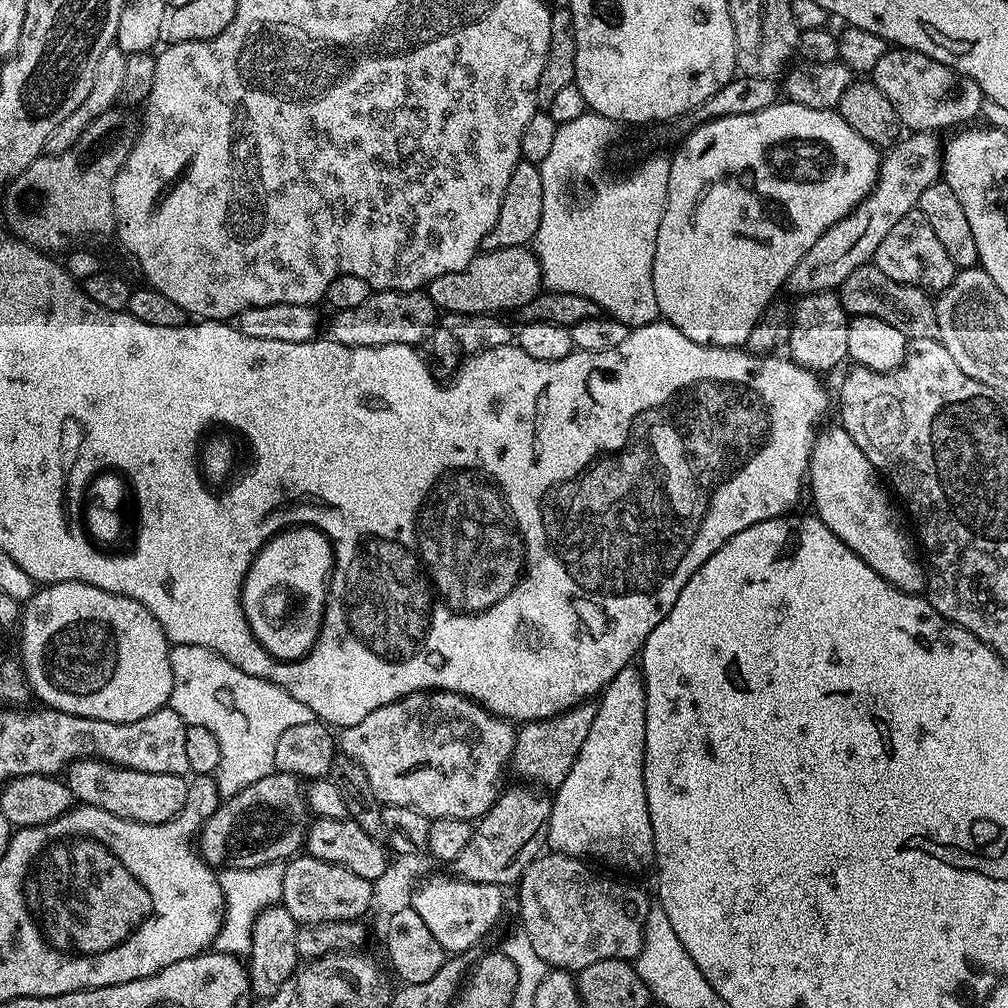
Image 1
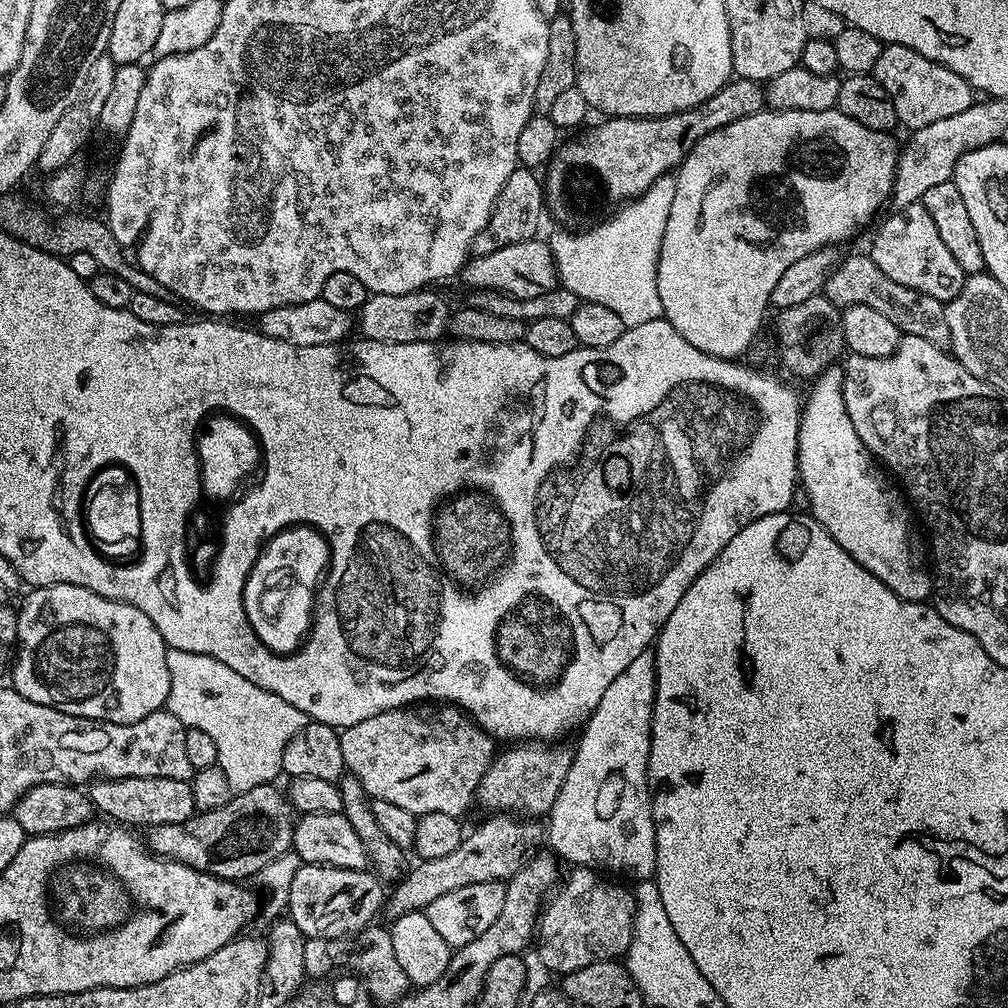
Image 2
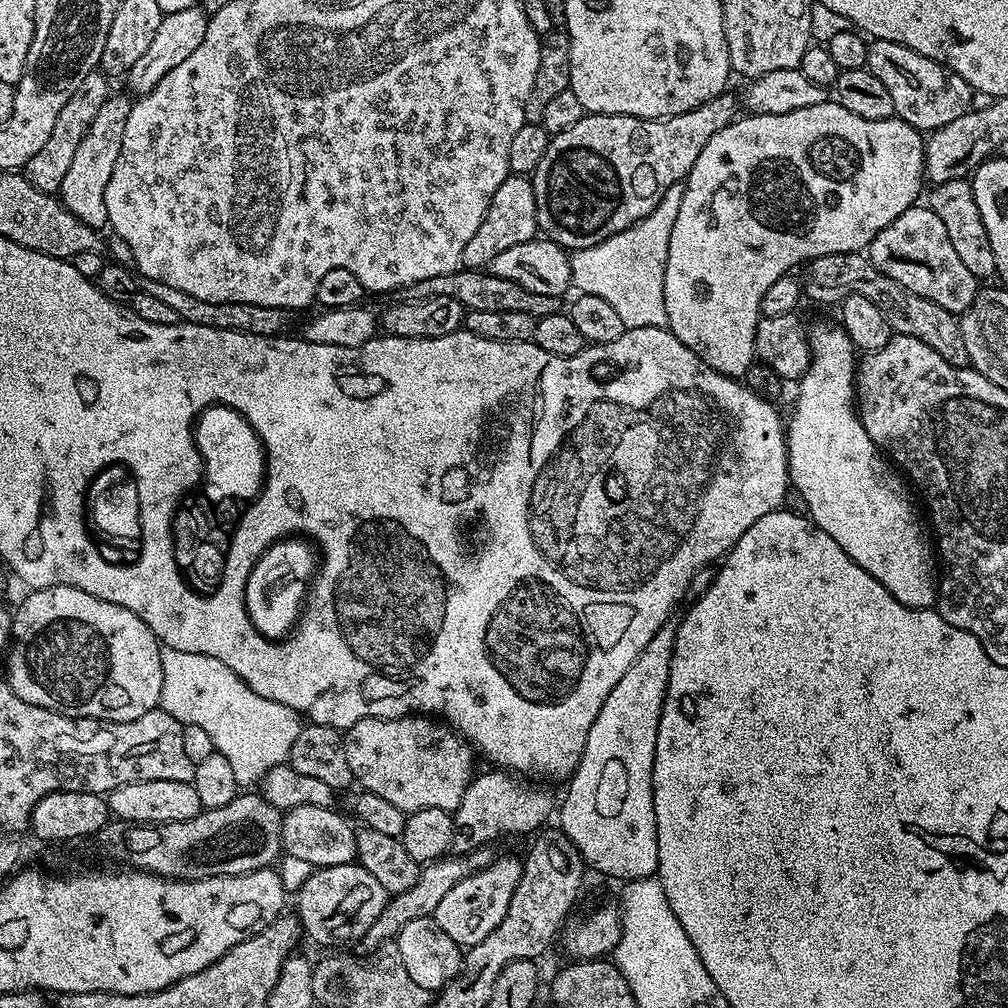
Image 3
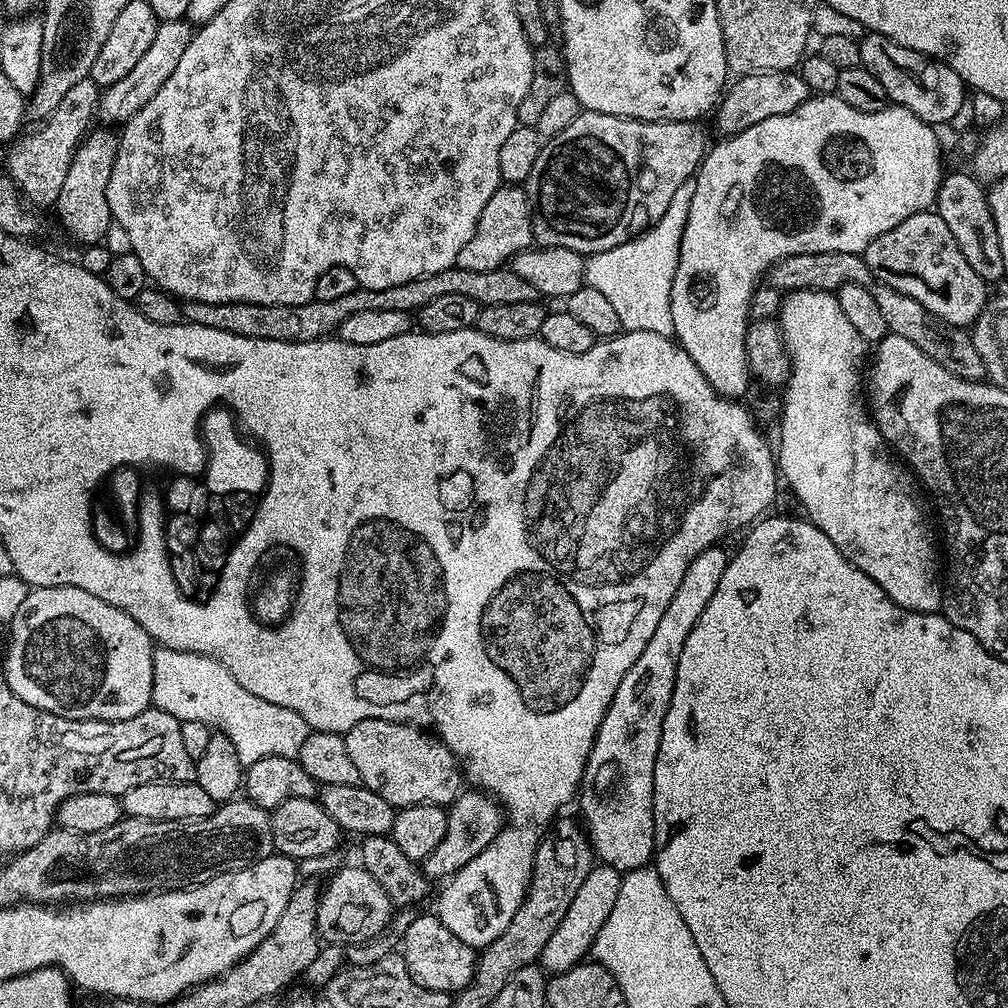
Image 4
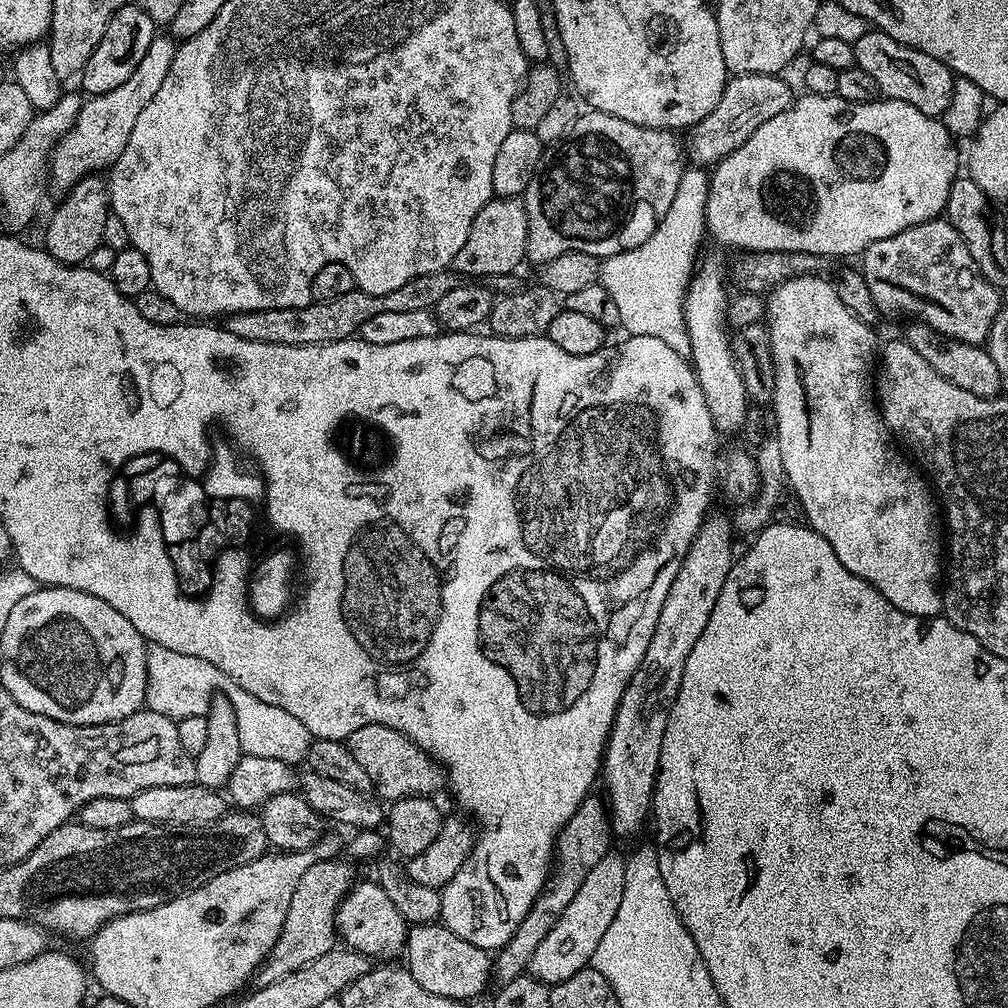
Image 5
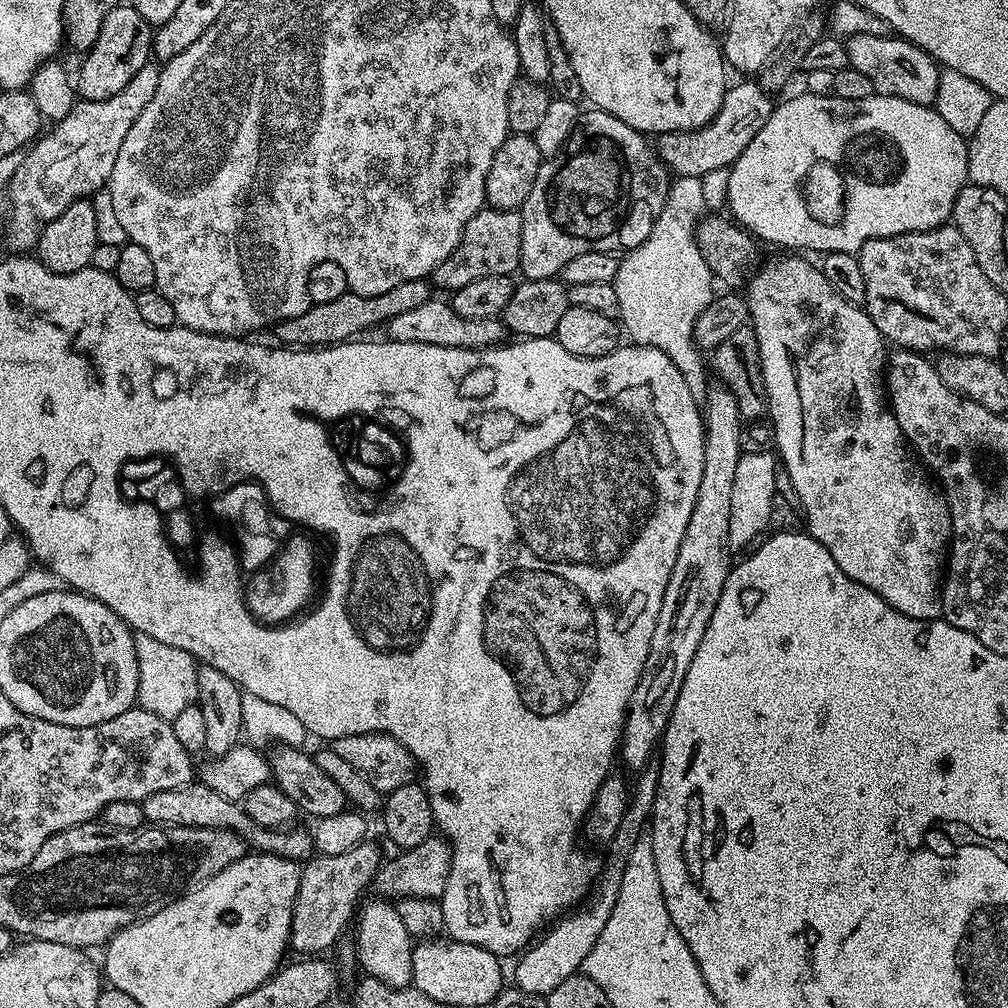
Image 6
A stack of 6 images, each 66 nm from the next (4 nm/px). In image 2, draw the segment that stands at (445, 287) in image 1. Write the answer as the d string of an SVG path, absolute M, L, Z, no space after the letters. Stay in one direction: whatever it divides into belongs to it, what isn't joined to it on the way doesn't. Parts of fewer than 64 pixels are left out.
M537 238L514 242L514 246L502 246L502 250L494 250L494 254L472 256L460 269L458 280L461 280L468 290L501 292L523 300L534 298L537 294L546 294L557 287L558 277L551 247L545 241L543 244L542 240Z

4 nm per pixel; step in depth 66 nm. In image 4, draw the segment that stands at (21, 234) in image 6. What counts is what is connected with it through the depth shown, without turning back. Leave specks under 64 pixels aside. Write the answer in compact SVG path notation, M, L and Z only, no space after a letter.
M187 19L159 21L156 25L154 42L150 42L146 54L142 54L142 59L130 69L130 74L126 74L126 78L114 82L109 88L101 91L98 105L99 119L104 119L105 121L101 121L108 126L116 126L112 124L123 126L130 118L134 118L134 114L138 114L138 110L142 110L142 106L146 106L146 102L150 102L150 98L154 98L154 94L162 90L162 82L166 82L170 74L174 74L174 66L178 66L186 46L190 46L193 35L193 25L189 24Z

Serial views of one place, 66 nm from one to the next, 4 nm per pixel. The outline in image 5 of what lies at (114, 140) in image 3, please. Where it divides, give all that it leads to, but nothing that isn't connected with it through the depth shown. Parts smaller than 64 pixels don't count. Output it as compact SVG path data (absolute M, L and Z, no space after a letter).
M99 175L84 176L78 183L67 189L64 201L56 208L56 213L48 220L48 229L44 232L43 247L58 262L63 264L83 265L90 258L90 253L98 250L98 246L104 243L104 231L106 230L106 218L110 214L110 201L108 199L107 183Z

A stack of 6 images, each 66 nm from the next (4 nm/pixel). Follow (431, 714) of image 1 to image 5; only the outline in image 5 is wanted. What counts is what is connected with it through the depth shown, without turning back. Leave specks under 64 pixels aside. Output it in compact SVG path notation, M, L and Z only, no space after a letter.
M362 726L348 736L346 743L350 754L354 754L355 760L361 764L362 770L370 774L372 792L381 801L391 802L407 796L432 796L440 787L445 787L446 777L440 765L413 740L406 738L406 734L390 726Z

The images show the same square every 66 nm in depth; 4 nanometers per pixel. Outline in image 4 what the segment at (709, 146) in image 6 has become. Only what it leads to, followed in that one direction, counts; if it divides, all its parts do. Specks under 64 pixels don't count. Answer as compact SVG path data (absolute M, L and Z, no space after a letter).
M799 71L787 72L750 72L739 77L736 85L723 93L722 99L715 109L716 128L721 137L733 136L766 118L774 118L778 114L790 114L790 110L798 110L802 102L810 99L806 82L802 82Z

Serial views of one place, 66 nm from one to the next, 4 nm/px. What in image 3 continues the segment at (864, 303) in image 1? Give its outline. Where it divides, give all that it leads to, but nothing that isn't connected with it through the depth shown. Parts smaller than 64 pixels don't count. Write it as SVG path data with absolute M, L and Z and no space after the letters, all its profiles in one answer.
M863 251L819 256L808 261L803 272L802 292L807 299L809 296L820 304L839 306L846 298L862 294L862 298L874 302L874 306L886 314L895 335L918 338L918 342L926 342L930 350L938 350L946 362L959 368L969 367L966 342L962 339L960 322L954 313L942 310L938 302L930 302L930 298L922 298L922 294L914 294L914 290L906 290L902 282L882 274L882 270L878 270L878 266L874 266Z

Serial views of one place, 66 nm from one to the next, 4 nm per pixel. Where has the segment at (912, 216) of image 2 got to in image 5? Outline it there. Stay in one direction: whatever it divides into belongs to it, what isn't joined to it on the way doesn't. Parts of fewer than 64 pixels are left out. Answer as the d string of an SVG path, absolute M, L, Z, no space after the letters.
M946 218L927 220L918 226L910 226L890 238L875 240L862 253L862 271L866 278L866 286L870 286L870 294L874 298L877 309L884 312L905 312L921 324L928 324L934 330L954 338L958 342L983 345L990 334L990 326L1000 312L1001 293L978 270L974 258L970 258L970 250L966 250L966 242L962 242L962 234L954 230L954 226Z

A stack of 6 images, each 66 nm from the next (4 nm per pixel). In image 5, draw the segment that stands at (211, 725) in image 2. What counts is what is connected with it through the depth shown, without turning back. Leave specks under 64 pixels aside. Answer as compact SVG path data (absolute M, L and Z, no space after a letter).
M148 644L146 674L144 704L147 711L162 714L174 721L191 716L207 716L213 695L227 686L227 698L238 718L238 742L242 742L245 754L258 758L278 758L293 766L299 765L299 760L301 763L307 757L314 737L308 733L306 726L302 726L302 722L298 722L298 718L294 718L294 714L282 710L282 706L270 706L262 702L262 698L254 698L254 694L246 694L246 690L230 683L227 676L210 666L210 662L194 658L194 654L178 654L178 650Z

